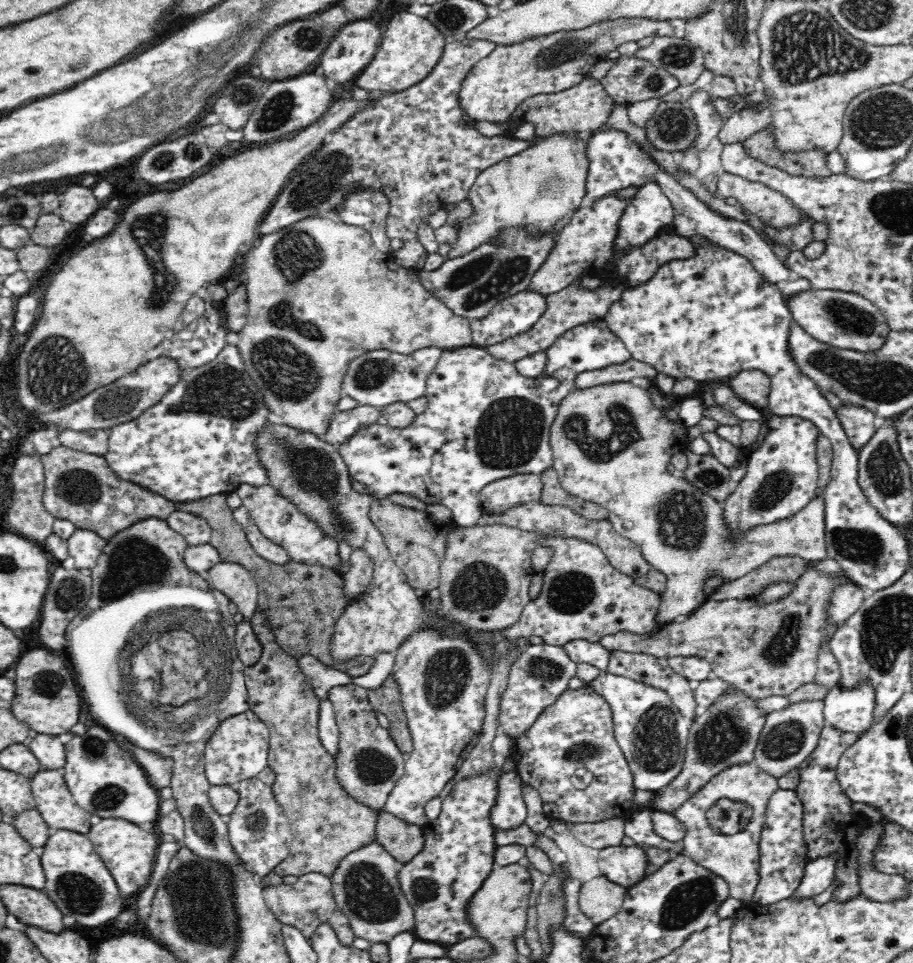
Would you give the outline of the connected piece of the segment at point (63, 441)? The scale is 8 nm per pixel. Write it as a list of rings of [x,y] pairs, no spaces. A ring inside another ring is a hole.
[[[63,429],[59,434],[59,439],[61,446],[71,450],[100,457],[108,454],[109,430],[107,429],[90,429],[82,430],[82,432]]]

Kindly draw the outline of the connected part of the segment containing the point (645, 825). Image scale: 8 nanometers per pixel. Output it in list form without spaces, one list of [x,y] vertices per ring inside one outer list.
[[[646,806],[637,812],[634,812],[624,823],[624,834],[636,842],[636,846],[658,847],[665,851],[672,851],[674,855],[684,855],[682,847],[676,845],[676,842],[667,841],[654,833],[651,822],[651,808]]]

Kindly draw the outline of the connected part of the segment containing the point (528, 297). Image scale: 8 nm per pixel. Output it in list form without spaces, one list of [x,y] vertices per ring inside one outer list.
[[[529,289],[504,298],[492,308],[488,316],[469,321],[473,344],[484,348],[522,334],[538,322],[544,310],[544,295]]]

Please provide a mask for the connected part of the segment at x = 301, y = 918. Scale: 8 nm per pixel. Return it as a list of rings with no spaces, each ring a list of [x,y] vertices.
[[[308,873],[298,877],[295,884],[283,884],[279,887],[268,887],[263,890],[263,897],[269,909],[283,925],[296,928],[312,944],[312,936],[318,926],[330,926],[338,938],[339,944],[352,946],[354,934],[348,924],[348,917],[336,907],[332,894],[330,877],[320,873]]]

